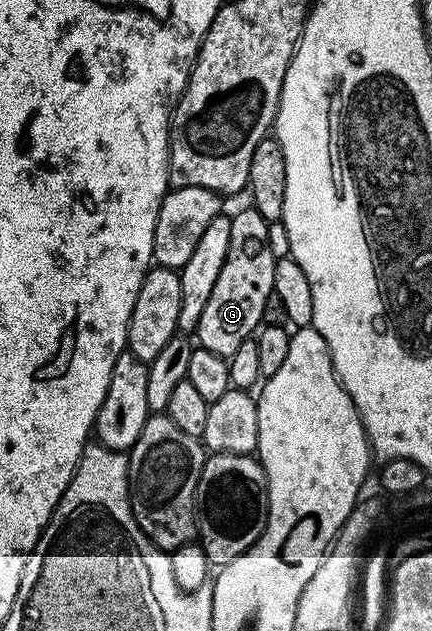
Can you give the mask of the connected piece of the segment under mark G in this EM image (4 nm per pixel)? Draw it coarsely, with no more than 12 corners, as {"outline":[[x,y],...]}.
{"outline":[[230,215],[229,252],[193,331],[228,360],[275,292],[269,224]]}

